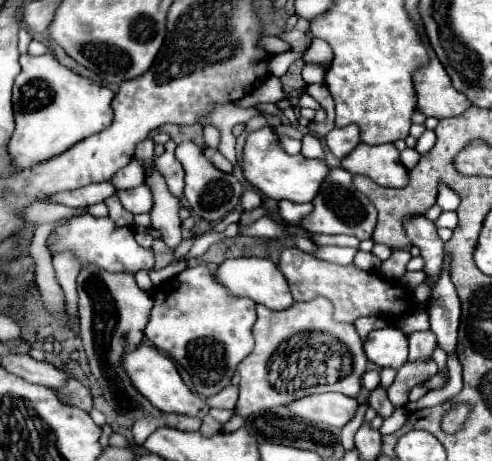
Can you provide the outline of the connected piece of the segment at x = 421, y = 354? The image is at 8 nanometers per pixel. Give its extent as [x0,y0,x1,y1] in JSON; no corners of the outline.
[408,331,436,363]

